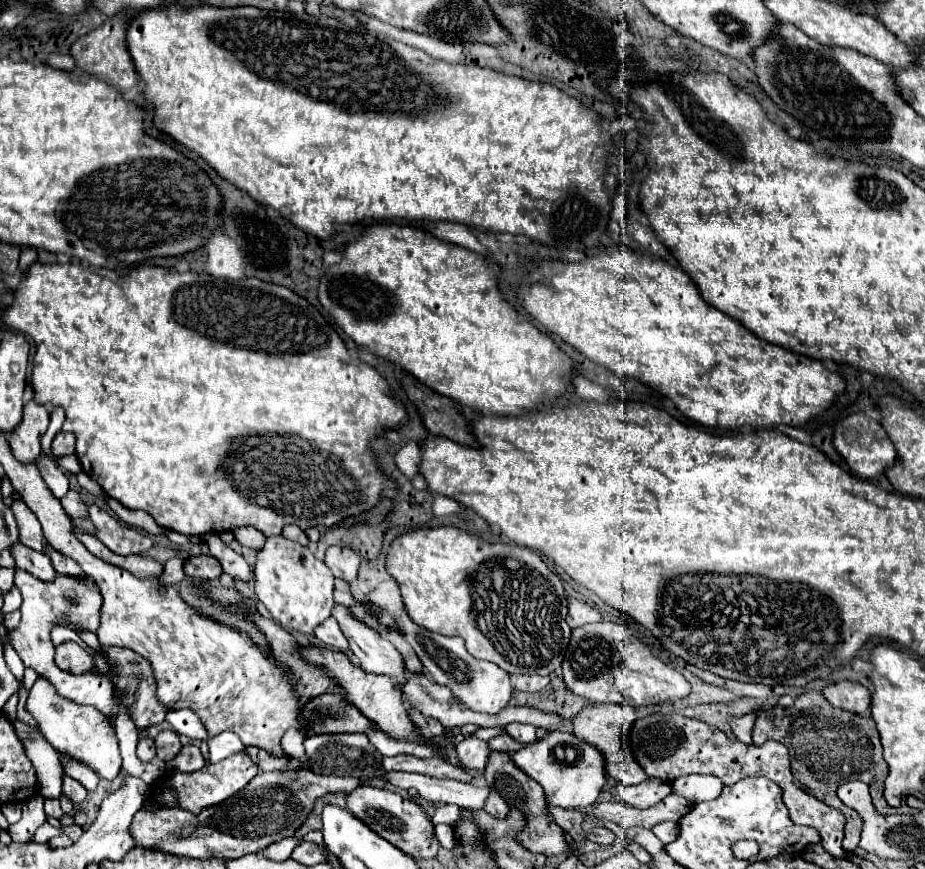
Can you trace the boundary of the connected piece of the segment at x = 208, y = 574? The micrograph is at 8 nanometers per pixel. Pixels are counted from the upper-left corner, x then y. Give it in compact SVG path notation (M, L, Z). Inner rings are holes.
M212 555L190 557L188 563L184 565L184 573L192 575L196 579L204 579L204 581L216 581L222 575L222 565Z

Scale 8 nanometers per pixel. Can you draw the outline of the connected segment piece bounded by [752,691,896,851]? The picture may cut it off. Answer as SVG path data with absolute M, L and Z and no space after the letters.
M806 691L796 697L792 707L756 709L752 739L756 745L762 745L766 739L782 741L790 751L794 783L802 787L806 793L822 799L826 805L838 807L846 815L846 837L844 837L846 851L854 851L858 847L858 835L860 835L862 821L858 819L858 813L854 809L846 807L838 799L836 789L842 781L850 781L850 779L864 781L870 787L870 795L878 811L882 815L896 813L896 809L892 809L882 795L888 767L886 767L886 761L882 759L880 737L870 717L862 717L856 713L830 707L822 699L822 695L818 695L818 691Z

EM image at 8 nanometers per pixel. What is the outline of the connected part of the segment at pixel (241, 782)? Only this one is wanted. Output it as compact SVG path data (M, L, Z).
M238 753L238 755L232 755L232 757L226 757L226 759L218 761L214 765L204 765L202 769L192 771L192 773L166 775L164 785L178 795L178 807L180 809L198 815L202 809L218 805L218 803L230 799L232 795L236 795L256 775L258 775L258 765L250 757L246 757L246 753Z

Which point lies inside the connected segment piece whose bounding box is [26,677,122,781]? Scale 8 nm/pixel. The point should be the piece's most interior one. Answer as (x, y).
(84, 733)

